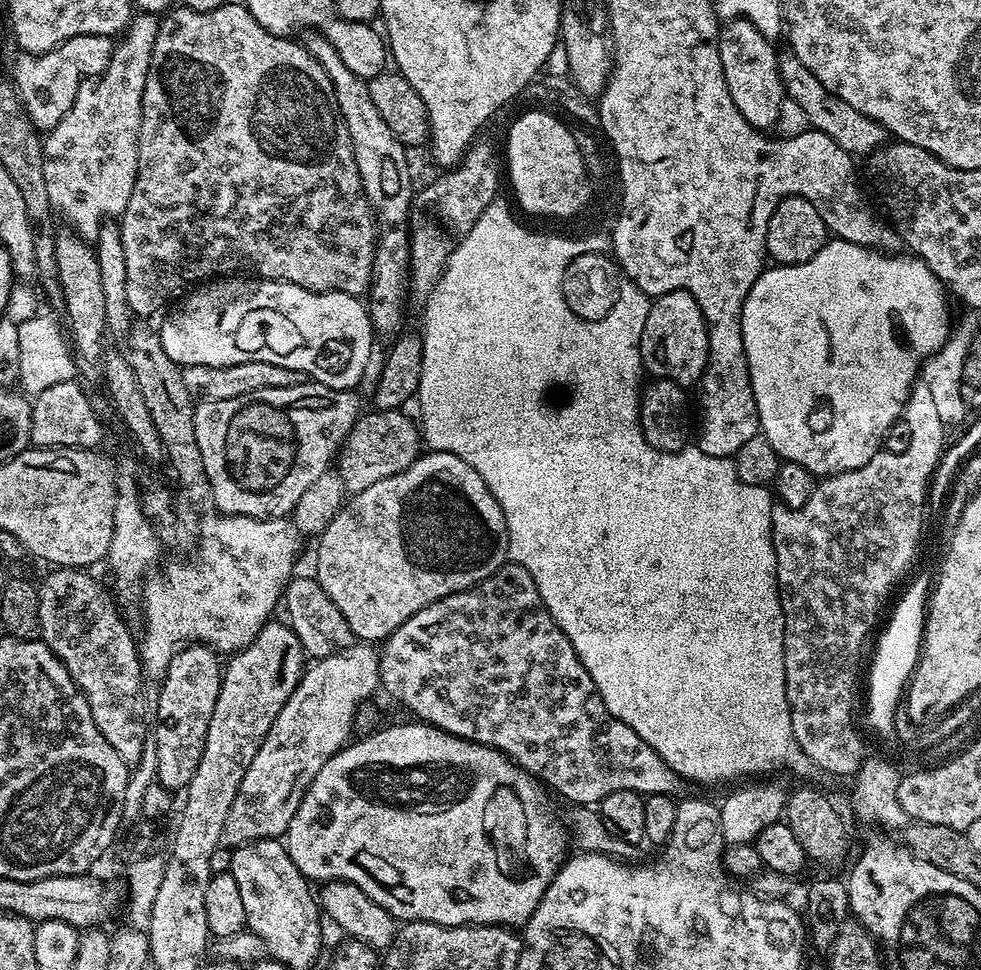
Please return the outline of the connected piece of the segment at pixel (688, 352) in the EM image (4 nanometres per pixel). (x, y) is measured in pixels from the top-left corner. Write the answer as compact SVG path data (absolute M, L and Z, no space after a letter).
M686 290L667 292L652 300L646 326L642 326L640 363L649 377L672 380L681 386L699 385L708 365L708 323L698 302Z

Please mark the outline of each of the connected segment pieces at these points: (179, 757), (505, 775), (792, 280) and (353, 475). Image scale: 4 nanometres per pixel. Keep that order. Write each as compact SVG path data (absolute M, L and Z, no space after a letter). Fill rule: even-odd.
M194 644L179 649L172 655L170 666L162 677L160 698L156 702L154 716L154 739L157 748L157 770L155 783L169 792L187 789L194 770L198 770L206 746L211 714L218 701L222 679L222 660L213 649Z
M411 722L411 723L412 723L412 724L392 724L392 725L390 725L390 726L389 726L389 728L384 728L384 729L382 729L382 730L381 730L381 732L376 732L376 731L373 731L373 732L372 732L372 733L371 733L371 734L368 734L368 735L372 735L372 734L373 734L373 736L368 736L368 737L366 737L366 738L365 738L365 740L360 740L360 741L358 741L358 742L357 742L357 744L355 744L355 742L352 742L352 743L349 743L349 744L348 744L348 745L347 745L347 746L345 746L345 747L343 747L343 748L341 748L341 749L340 749L340 751L339 751L339 752L335 752L335 754L334 754L334 755L333 755L333 756L331 756L331 757L330 757L330 758L329 758L329 759L328 759L328 761L327 761L327 762L325 762L325 764L324 764L324 765L323 765L323 766L322 766L322 770L319 770L319 772L318 772L318 774L317 774L317 776L316 776L316 777L315 777L315 778L314 778L314 780L313 780L313 781L312 781L312 782L310 782L310 786L309 786L309 788L308 788L308 789L307 789L307 790L306 790L306 792L305 792L305 796L304 796L304 797L303 797L303 798L302 798L302 800L301 800L301 804L300 804L300 805L299 805L299 806L298 806L298 810L297 810L297 813L296 813L296 814L294 814L294 818L293 818L293 821L292 821L292 822L290 822L290 824L289 824L289 828L288 828L288 830L287 830L287 833L286 833L286 847L287 847L287 850L288 850L288 853L289 853L289 854L290 854L290 858L291 858L291 859L292 859L292 861L293 861L293 862L294 862L294 866L298 866L298 870L299 870L299 871L300 871L300 873L302 873L302 875L304 875L304 877L305 877L305 878L306 878L306 879L308 879L308 880L309 880L309 882L317 882L317 881L316 881L316 880L320 880L320 881L319 881L319 882L327 882L327 881L329 881L329 880L345 880L345 881L346 881L346 882L350 882L350 883L351 883L351 884L353 884L353 885L354 885L354 886L358 886L358 890L362 890L362 894L366 894L366 895L367 895L367 896L368 896L368 897L369 897L369 898L371 898L371 899L372 899L372 900L373 900L373 902L374 902L374 903L376 903L376 904L377 904L377 905L378 905L378 906L382 906L382 907L383 907L383 908L384 908L384 909L386 909L386 911L388 911L388 913L389 913L389 914L391 914L391 915L392 915L392 916L395 916L395 917L396 917L396 919L397 919L397 921L400 921L400 922L407 922L407 921L410 921L410 920L429 920L429 921L430 921L430 922L434 922L434 923L435 923L435 924L441 924L441 925L442 925L442 926L462 926L462 925L463 925L463 924L499 924L499 925L501 925L501 926L523 926L523 925L525 925L525 924L527 924L527 923L528 923L528 920L529 920L529 918L531 918L531 917L532 917L532 915L533 915L533 914L534 914L534 910L535 910L535 909L536 909L536 908L537 908L537 907L538 907L538 905L539 905L539 904L540 904L540 900L541 900L541 899L542 899L542 898L543 898L543 896L544 896L544 895L545 895L545 894L546 894L546 890L547 890L547 889L548 889L548 887L549 887L549 886L550 886L550 882L551 882L551 881L552 881L552 880L553 880L553 878L554 878L554 877L555 877L555 876L556 876L556 872L557 872L557 871L558 871L558 869L559 869L559 868L560 868L560 866L561 866L561 864L563 864L563 863L564 863L564 861L565 861L565 859L566 859L566 853L564 853L564 851L566 851L566 850L567 850L567 848L568 848L568 844L569 844L569 848L570 848L570 836L569 836L569 833L568 833L568 832L567 832L567 831L566 831L566 828L565 828L565 825L564 825L564 828L563 828L563 826L562 826L562 825L560 825L560 824L559 824L559 822L558 822L558 821L556 821L556 816L555 816L555 814L554 814L554 813L552 813L552 812L551 812L551 810L550 810L550 809L548 809L548 796L549 796L549 793L548 793L548 792L547 792L547 791L546 791L546 788L545 788L545 785L543 785L543 784L541 784L541 783L540 783L540 781L539 781L539 780L537 780L537 779L536 779L536 777L534 777L534 776L531 776L531 774L530 774L530 773L528 773L528 771L527 771L527 770L525 770L525 768L520 768L520 767L519 767L519 766L518 766L518 765L516 765L516 764L515 764L515 762L513 762L513 761L512 761L512 759L510 759L510 757L508 757L508 756L507 756L507 754L505 754L505 752L500 752L500 751L498 751L498 749L496 749L496 748L491 748L491 747L490 747L490 746L486 746L486 745L485 745L485 744L475 744L475 743L474 743L474 742L473 742L473 741L472 741L472 740L463 740L463 739L462 739L462 737L460 737L460 736L452 736L452 735L450 735L450 733L448 733L448 732L443 732L443 730L441 730L441 729L440 729L440 728L435 728L435 727L434 727L434 726L433 726L433 725L432 725L432 724L426 724L426 723L423 723L423 722Z
M832 238L822 250L818 250L818 254L814 254L814 258L810 258L810 262L765 267L754 282L750 294L744 300L742 338L750 366L754 402L760 415L760 432L770 442L770 446L774 446L781 461L802 466L817 478L836 476L839 472L853 472L866 466L870 458L874 458L882 451L890 426L894 426L894 422L903 417L904 403L918 379L918 369L922 361L937 352L950 335L950 323L948 324L950 296L945 284L928 269L926 262L922 262L919 256L904 255L889 254L854 242ZM896 324L904 331L904 336L908 339L908 348L900 341L900 336L896 333Z
M365 411L357 419L338 453L338 471L344 483L344 491L348 494L366 490L366 486L374 486L374 482L394 474L402 474L402 470L409 468L422 452L421 429L413 417L411 420L407 416L407 411L371 411Z

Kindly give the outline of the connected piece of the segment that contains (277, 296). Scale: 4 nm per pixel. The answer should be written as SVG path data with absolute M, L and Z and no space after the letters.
M216 278L193 287L192 292L158 328L162 350L175 364L234 366L238 362L274 362L298 370L315 383L331 388L355 389L372 356L374 329L363 299L341 292L311 292L286 280Z

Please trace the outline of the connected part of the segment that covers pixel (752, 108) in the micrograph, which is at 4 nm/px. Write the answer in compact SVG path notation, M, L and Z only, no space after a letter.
M729 20L720 30L722 74L726 78L730 98L734 98L734 106L738 106L742 118L761 130L777 127L779 111L786 99L778 74L777 49L772 48L772 44L773 41L763 36L748 20Z

